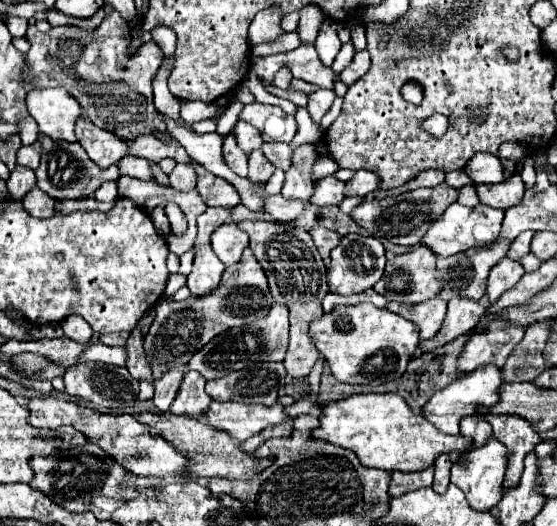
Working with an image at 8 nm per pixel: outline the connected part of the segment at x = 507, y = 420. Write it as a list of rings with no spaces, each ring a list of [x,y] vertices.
[[[487,415],[489,423],[493,423],[493,437],[501,441],[507,447],[507,471],[503,481],[503,493],[509,487],[517,487],[521,471],[523,471],[523,459],[527,453],[535,449],[535,445],[541,441],[537,431],[533,431],[531,423],[525,423],[525,419],[515,415]]]

